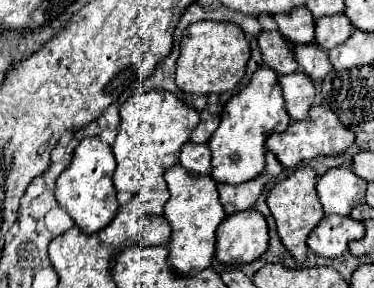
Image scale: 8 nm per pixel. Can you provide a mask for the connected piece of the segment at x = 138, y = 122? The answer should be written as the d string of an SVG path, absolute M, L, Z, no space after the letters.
M138 91L120 105L120 117L122 121L118 127L118 137L112 145L118 163L112 177L114 187L118 193L126 191L142 197L146 213L162 215L164 203L170 197L164 181L166 165L172 167L178 163L180 147L190 139L200 115L196 109L188 107L168 91Z

